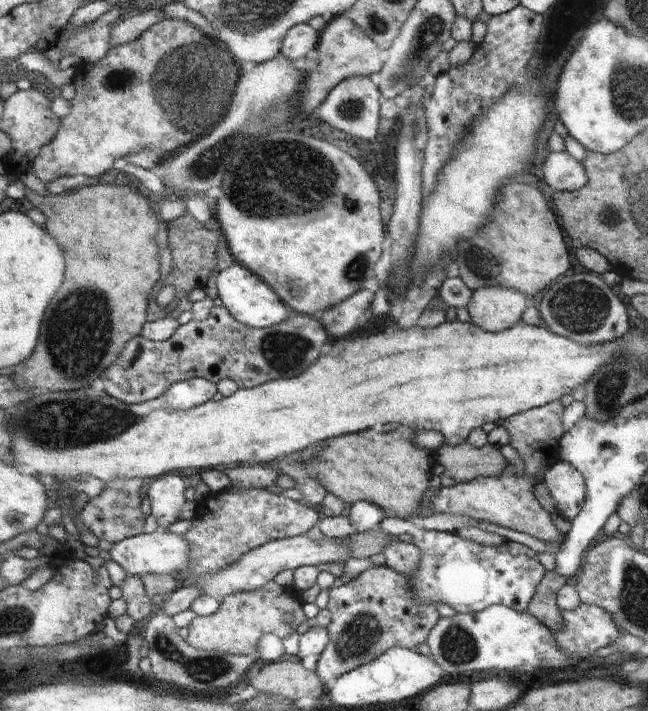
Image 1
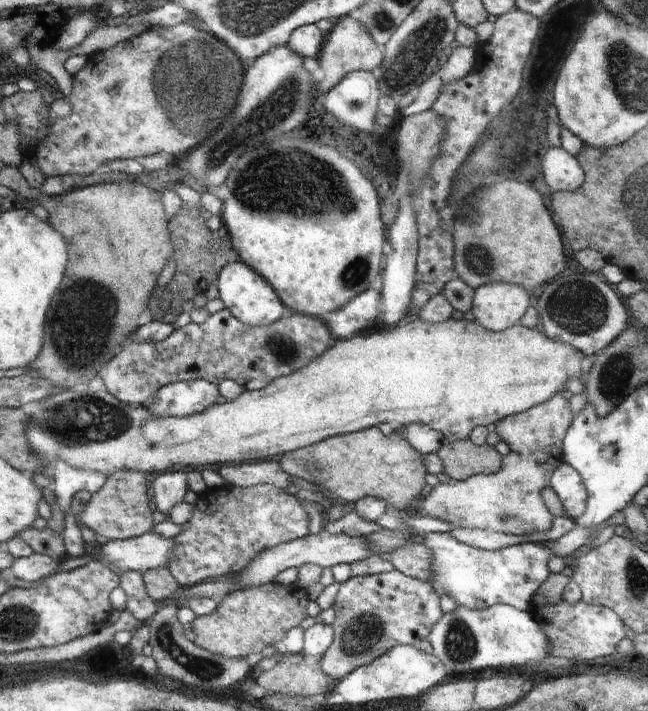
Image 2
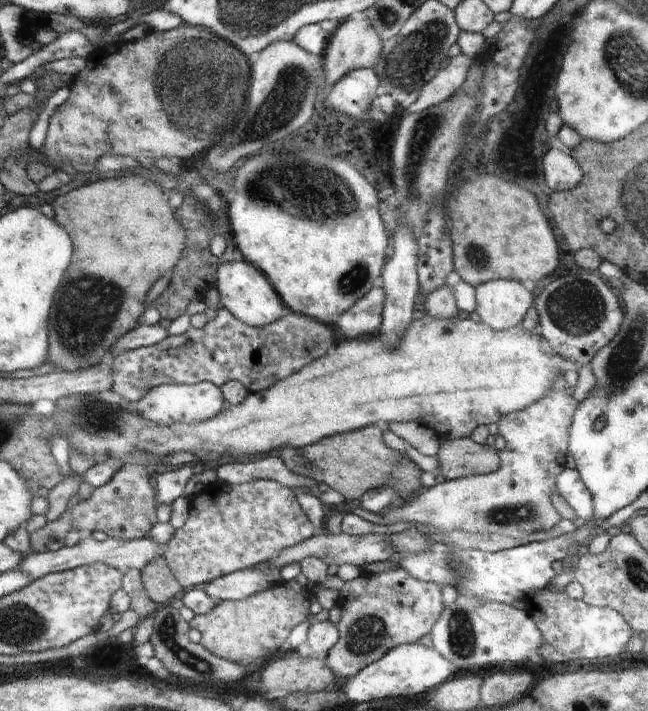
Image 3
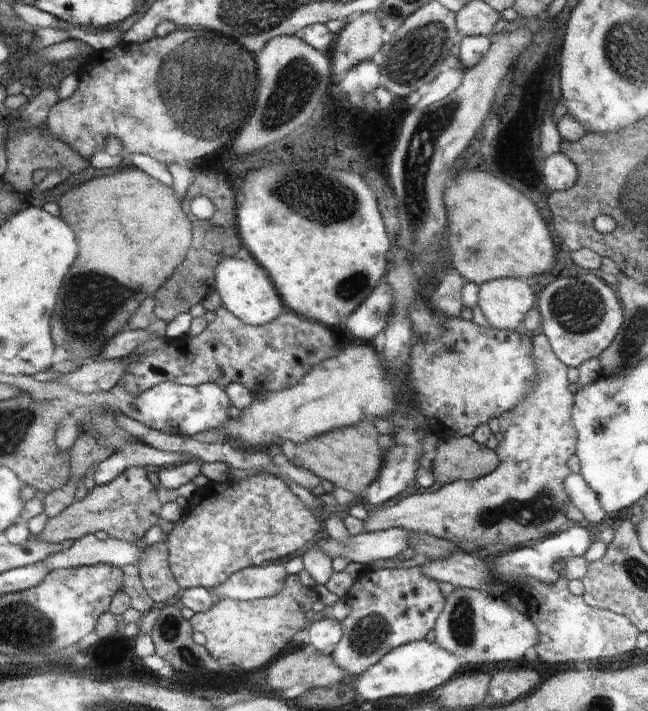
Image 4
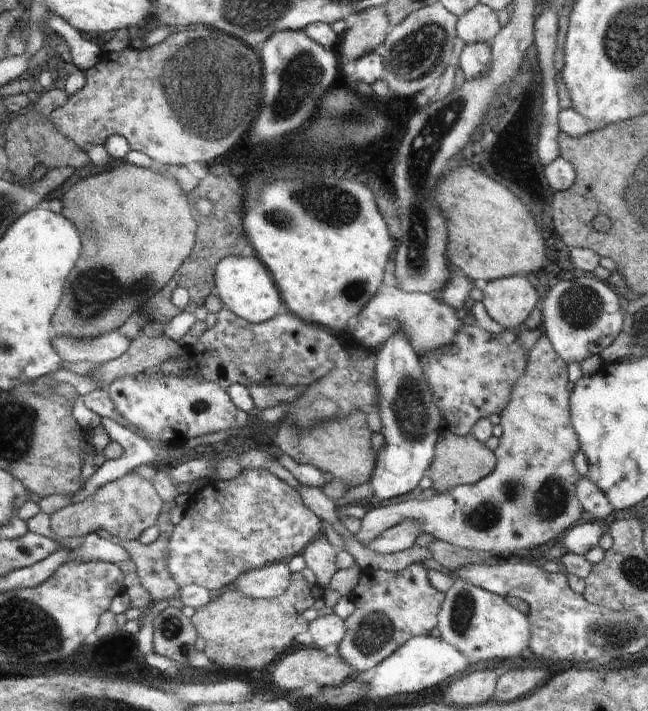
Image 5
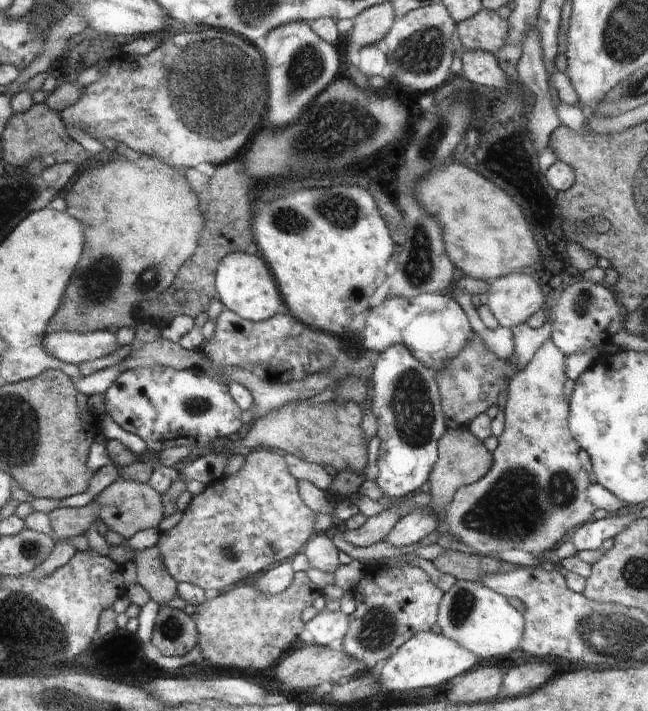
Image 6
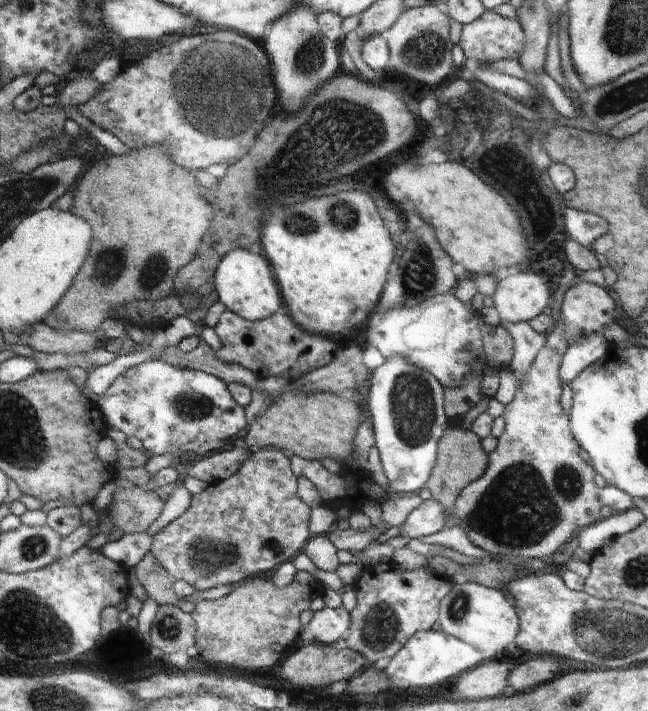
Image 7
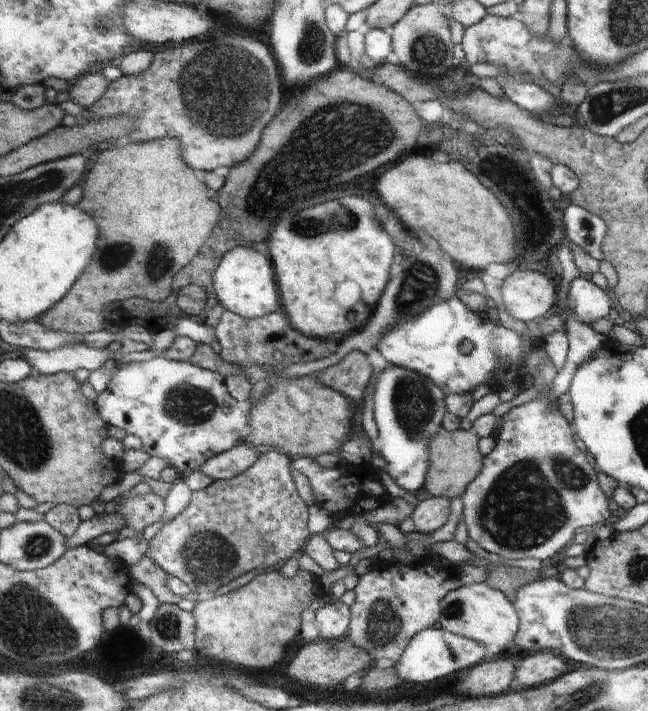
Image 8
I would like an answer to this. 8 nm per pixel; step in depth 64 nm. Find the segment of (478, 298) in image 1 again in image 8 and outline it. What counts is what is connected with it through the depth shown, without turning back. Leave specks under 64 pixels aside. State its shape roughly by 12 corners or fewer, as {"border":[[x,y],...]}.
{"border":[[539,271],[503,280],[505,309],[522,322],[542,318],[556,288]]}

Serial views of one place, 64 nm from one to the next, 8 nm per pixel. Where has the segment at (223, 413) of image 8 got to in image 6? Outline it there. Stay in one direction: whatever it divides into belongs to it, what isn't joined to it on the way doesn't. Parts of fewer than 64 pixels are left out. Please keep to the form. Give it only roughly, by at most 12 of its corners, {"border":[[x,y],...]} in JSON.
{"border":[[136,367],[105,394],[150,450],[204,448],[242,428],[229,384]]}

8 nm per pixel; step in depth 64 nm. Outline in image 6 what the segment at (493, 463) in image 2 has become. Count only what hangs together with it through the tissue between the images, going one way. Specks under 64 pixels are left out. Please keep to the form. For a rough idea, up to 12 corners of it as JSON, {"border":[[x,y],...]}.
{"border":[[469,428],[447,429],[429,474],[444,510],[494,458]]}

